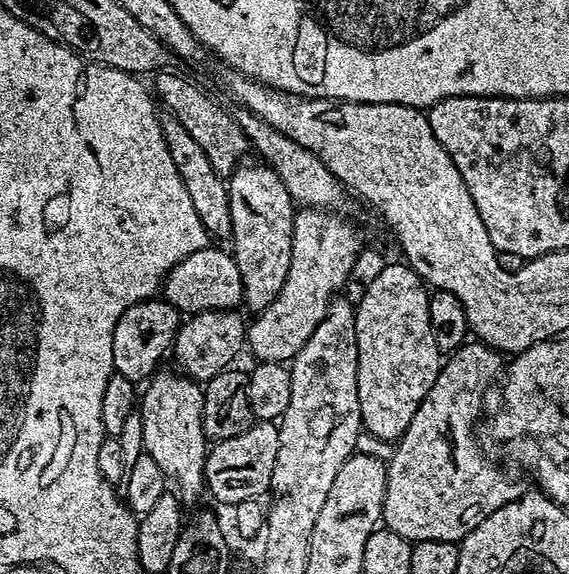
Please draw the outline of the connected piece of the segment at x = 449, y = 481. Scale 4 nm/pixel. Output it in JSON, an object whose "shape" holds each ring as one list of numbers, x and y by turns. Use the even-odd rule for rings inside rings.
{"shape":[[465,342,441,363,434,386,400,435,392,461,387,461,383,527,409,542,441,540,456,544,494,510,520,497,522,488,484,456,476,441,476,423,484,408,488,383,501,372,501,353,479,342]]}

